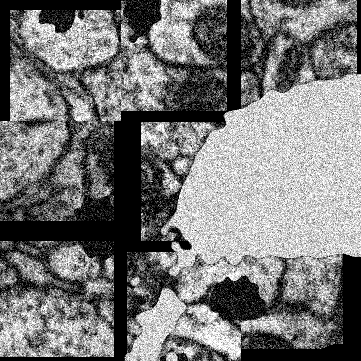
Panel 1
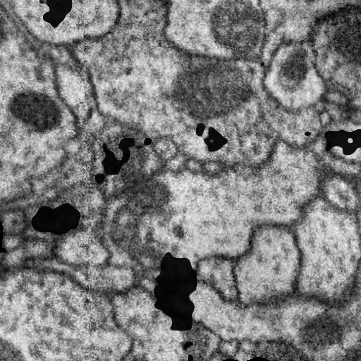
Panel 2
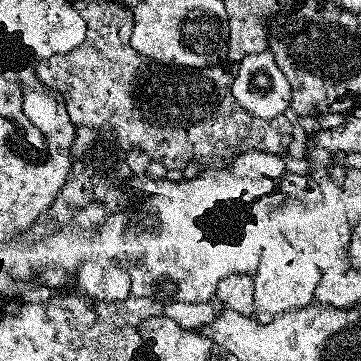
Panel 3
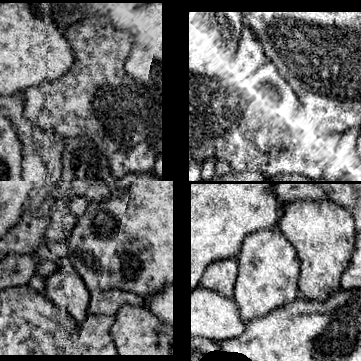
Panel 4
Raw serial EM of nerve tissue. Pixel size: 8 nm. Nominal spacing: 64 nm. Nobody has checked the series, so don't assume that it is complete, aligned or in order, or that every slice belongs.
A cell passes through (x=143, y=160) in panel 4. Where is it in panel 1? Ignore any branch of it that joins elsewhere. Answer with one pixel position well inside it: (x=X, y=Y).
(x=183, y=167)

